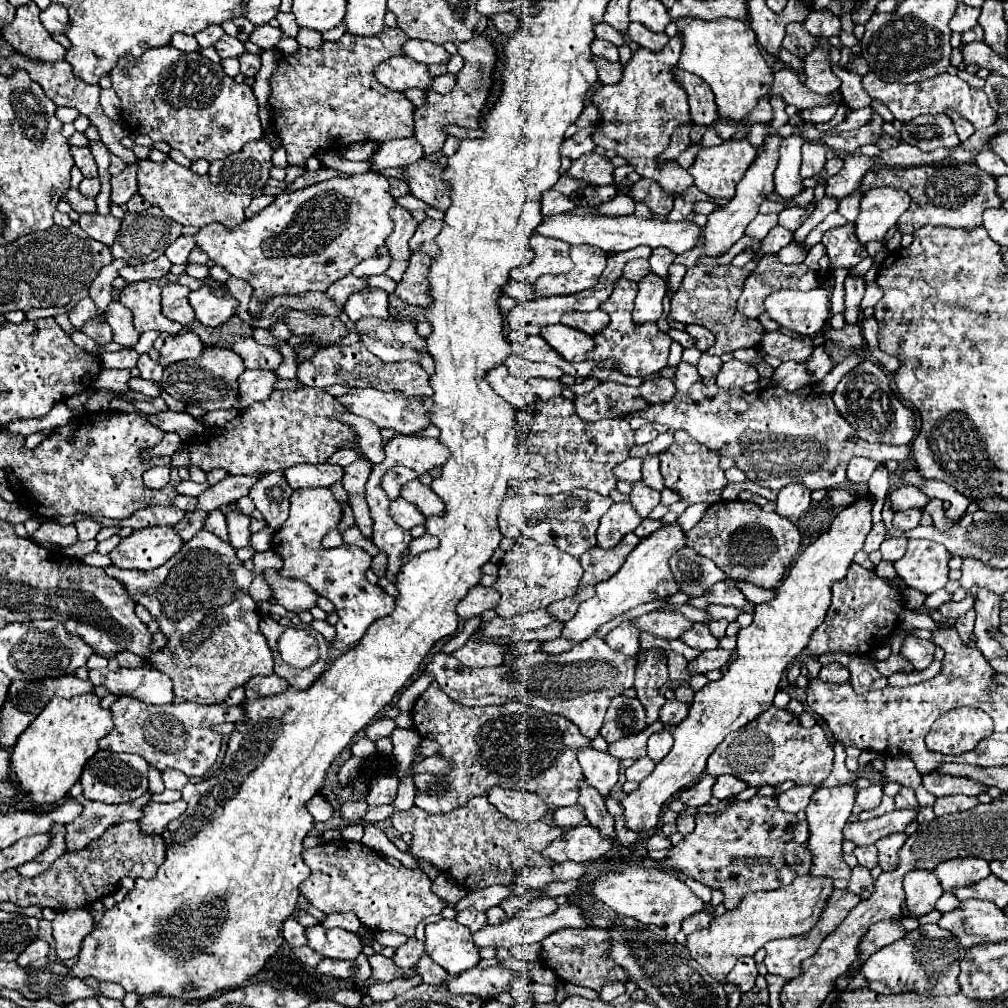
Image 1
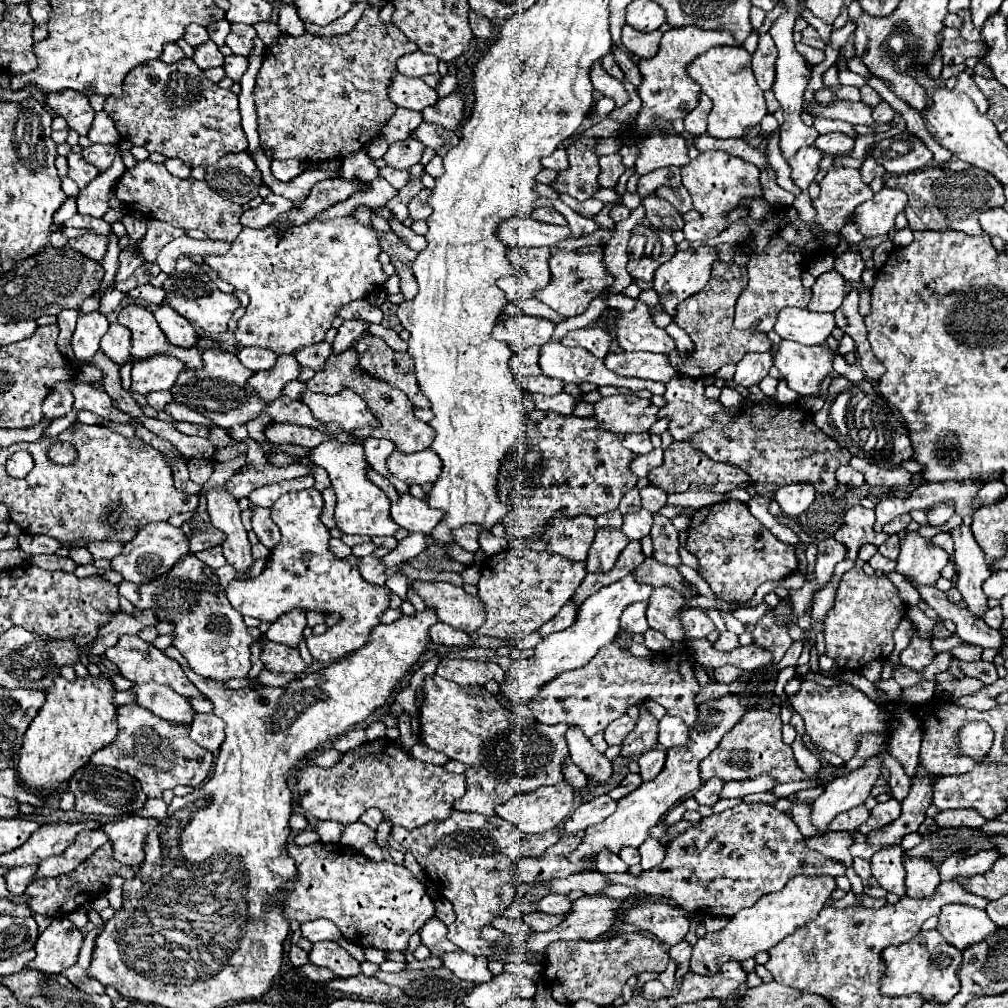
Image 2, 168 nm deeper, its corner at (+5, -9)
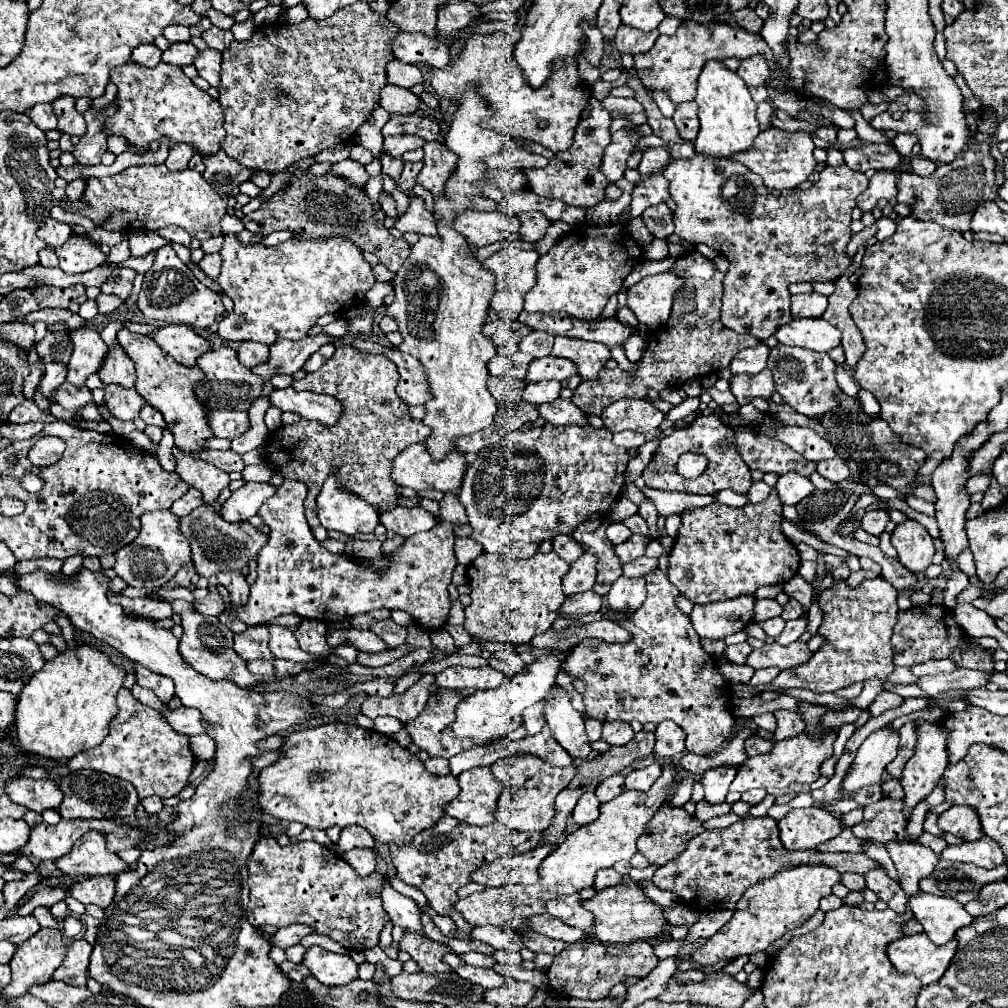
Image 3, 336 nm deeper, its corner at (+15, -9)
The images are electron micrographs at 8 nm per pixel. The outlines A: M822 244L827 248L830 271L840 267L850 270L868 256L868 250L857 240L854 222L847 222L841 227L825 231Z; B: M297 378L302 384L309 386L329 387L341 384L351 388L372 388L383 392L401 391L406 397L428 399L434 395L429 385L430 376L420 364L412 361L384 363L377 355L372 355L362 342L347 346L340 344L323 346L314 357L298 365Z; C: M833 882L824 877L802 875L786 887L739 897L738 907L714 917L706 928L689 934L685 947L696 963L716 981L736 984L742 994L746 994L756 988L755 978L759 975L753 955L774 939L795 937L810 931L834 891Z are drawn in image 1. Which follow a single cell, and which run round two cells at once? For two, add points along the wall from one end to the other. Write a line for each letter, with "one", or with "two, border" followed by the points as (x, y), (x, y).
A: one
B: one
C: two, border (752, 957), (744, 956), (740, 958), (722, 982)

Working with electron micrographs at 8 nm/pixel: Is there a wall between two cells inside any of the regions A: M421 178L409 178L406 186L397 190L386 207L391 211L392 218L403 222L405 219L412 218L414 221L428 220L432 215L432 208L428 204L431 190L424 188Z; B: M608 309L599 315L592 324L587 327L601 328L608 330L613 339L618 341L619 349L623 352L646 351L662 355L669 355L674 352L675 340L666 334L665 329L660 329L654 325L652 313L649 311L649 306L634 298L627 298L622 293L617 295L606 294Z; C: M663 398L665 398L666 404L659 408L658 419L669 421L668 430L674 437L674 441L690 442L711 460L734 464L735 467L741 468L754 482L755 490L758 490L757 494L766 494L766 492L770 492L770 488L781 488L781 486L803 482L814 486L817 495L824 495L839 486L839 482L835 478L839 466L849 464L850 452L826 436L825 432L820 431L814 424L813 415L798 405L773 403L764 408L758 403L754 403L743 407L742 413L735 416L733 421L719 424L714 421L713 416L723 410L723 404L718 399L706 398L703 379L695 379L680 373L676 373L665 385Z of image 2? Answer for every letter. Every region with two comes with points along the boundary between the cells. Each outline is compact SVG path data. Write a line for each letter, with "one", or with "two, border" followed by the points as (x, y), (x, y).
A: two, border (423, 187), (408, 203), (409, 216)
B: two, border (637, 300), (629, 310), (622, 311), (609, 307)
C: one

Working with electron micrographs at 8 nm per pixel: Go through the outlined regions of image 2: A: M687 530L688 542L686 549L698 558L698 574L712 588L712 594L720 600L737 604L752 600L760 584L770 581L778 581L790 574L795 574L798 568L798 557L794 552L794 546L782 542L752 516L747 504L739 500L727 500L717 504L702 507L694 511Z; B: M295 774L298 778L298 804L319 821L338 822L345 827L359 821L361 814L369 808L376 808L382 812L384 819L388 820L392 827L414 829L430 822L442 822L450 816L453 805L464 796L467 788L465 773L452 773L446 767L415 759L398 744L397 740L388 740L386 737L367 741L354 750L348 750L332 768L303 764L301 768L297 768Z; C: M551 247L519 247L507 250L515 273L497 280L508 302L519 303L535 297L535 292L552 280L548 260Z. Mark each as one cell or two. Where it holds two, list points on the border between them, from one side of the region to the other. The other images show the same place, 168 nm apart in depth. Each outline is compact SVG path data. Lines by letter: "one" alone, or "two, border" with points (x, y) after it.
A: one
B: one
C: one

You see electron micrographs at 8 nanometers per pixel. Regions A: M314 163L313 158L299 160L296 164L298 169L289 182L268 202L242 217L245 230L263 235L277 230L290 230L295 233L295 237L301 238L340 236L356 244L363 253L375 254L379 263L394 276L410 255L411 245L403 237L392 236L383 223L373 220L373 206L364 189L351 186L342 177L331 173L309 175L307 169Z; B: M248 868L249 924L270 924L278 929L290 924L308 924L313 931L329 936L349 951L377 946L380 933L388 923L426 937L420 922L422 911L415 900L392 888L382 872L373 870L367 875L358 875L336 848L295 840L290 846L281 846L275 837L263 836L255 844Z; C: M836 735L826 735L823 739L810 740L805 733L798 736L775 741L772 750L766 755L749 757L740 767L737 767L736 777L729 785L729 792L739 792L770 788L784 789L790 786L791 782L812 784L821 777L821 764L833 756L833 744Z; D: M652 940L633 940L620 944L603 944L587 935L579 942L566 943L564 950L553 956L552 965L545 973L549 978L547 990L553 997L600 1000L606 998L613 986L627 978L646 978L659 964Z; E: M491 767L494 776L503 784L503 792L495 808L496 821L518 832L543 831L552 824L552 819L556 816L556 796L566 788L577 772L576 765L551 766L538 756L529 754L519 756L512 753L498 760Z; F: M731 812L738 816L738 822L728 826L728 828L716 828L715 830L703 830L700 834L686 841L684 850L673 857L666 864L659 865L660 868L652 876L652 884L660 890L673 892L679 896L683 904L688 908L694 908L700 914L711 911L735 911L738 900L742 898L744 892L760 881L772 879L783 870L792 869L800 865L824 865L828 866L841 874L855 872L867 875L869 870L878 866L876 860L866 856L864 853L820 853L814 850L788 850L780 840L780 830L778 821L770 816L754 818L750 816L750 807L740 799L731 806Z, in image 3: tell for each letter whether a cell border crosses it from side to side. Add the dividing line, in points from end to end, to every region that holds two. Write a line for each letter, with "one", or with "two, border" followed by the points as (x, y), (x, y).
A: one
B: two, border (388, 885), (381, 890), (380, 899), (391, 922)
C: one
D: one
E: one
F: one

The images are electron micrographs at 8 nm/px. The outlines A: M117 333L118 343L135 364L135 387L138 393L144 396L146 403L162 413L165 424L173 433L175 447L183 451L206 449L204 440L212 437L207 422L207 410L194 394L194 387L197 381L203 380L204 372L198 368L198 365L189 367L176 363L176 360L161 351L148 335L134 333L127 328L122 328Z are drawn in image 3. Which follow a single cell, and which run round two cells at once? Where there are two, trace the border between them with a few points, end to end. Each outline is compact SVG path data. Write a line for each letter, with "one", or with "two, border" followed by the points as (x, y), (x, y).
A: one

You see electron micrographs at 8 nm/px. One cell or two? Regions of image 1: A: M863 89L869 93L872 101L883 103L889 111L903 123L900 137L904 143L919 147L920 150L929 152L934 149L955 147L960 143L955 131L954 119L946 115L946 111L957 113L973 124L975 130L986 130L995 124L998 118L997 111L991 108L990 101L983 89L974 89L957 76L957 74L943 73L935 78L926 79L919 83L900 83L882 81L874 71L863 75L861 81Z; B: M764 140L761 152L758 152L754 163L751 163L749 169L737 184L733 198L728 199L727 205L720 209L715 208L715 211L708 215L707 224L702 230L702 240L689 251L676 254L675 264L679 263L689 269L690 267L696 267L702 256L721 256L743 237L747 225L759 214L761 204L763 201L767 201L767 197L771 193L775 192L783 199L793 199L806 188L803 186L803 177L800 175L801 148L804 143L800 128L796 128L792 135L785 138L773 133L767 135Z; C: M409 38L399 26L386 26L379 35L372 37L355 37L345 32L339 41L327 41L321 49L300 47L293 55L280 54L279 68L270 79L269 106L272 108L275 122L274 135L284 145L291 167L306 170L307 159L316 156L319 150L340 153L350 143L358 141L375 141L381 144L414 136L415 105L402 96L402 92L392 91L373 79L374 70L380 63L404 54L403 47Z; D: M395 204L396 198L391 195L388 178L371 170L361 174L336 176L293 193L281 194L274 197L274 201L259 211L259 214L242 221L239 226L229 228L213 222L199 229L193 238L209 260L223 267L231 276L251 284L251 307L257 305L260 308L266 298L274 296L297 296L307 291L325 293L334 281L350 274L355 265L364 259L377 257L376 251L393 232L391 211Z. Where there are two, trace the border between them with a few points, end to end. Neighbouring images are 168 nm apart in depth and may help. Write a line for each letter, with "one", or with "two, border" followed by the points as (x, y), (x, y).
A: two, border (945, 114), (919, 114), (904, 124)
B: two, border (783, 137), (779, 143), (779, 157), (773, 171), (774, 191)
C: one
D: one

